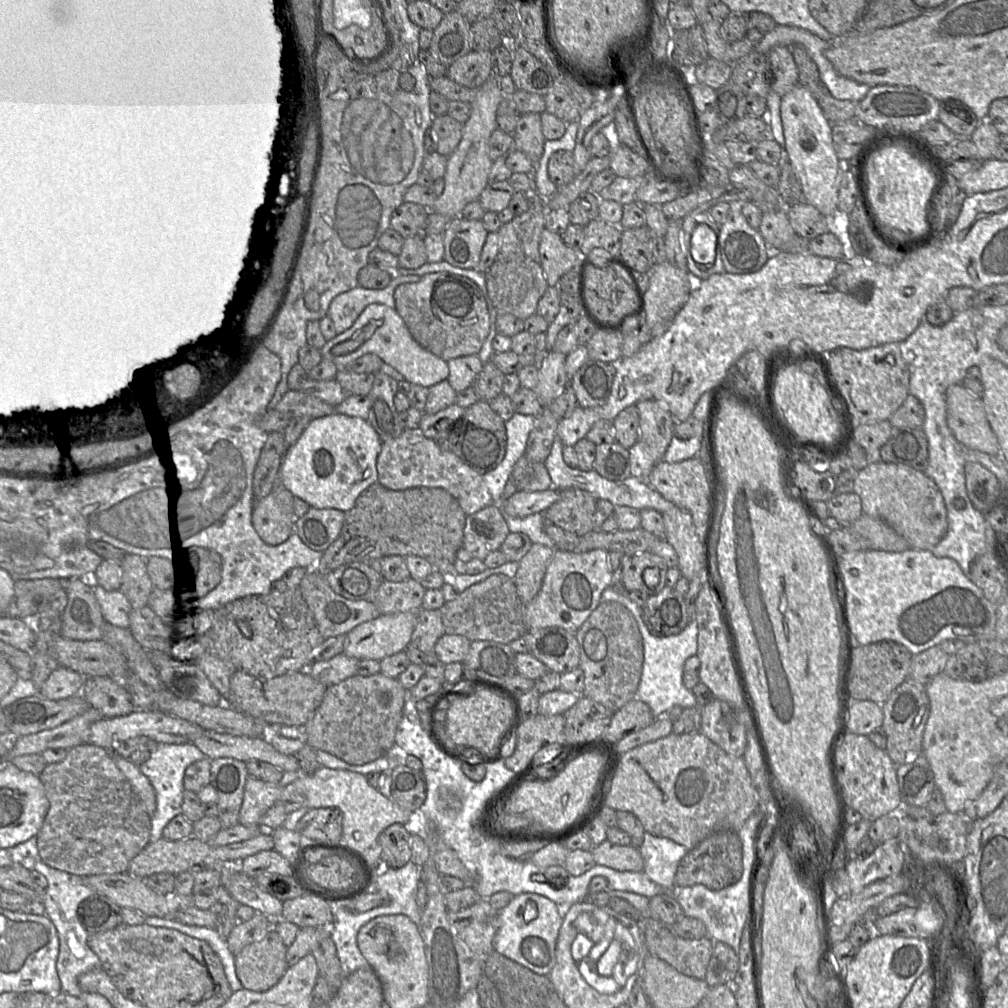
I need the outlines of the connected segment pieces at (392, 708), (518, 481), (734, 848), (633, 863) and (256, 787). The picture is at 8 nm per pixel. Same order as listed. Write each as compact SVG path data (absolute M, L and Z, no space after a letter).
M381 672L371 676L356 674L338 684L328 686L321 704L303 726L306 744L351 765L364 765L380 758L395 746L395 734L403 715L407 693L398 679L387 677Z
M521 456L515 463L511 479L514 481L518 491L544 491L552 488L550 475L544 462L534 462Z
M719 830L711 833L694 848L688 849L678 864L674 884L675 887L702 884L711 890L722 890L734 885L741 878L742 872L742 843L737 832Z
M604 840L592 848L593 858L596 864L615 869L617 871L641 872L644 861L639 848L632 845L616 845Z
M247 778L244 797L239 812L239 824L259 826L261 816L278 801L282 787L258 778Z

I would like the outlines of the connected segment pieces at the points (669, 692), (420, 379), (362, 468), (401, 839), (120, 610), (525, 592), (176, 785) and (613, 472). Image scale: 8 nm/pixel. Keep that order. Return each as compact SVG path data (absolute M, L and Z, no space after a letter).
M609 586L603 590L600 598L600 602L607 601L619 602L630 610L642 637L644 654L642 673L634 699L645 702L655 718L663 717L665 712L675 705L682 708L697 706L692 690L687 689L682 681L685 661L696 655L697 652L698 625L696 619L691 620L679 634L657 637L653 636L645 625L641 616L641 608L627 596L619 594L613 587Z
M382 304L368 305L348 330L325 343L321 354L322 358L330 360L339 369L345 369L364 355L375 354L385 364L395 368L403 379L412 385L431 387L448 380L447 361L421 347L411 336L396 309Z
M336 412L312 419L284 455L279 480L312 508L347 512L365 489L378 482L377 458L382 444L368 420Z
M400 823L388 826L378 837L383 867L401 868L411 860L411 836Z
M99 585L93 587L104 620L114 626L129 628L132 605L120 590L107 591Z
M532 543L530 550L519 561L514 583L524 605L538 594L554 551L555 548Z
M158 743L158 747L151 757L139 766L141 772L150 780L156 793L157 806L151 816L150 843L162 838L164 827L175 816L182 814L185 770L190 764L205 757L204 753L193 743Z
M618 442L596 445L594 470L602 477L621 481L631 476L629 449Z

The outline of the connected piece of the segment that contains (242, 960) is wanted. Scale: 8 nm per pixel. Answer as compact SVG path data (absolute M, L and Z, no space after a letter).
M273 927L259 941L235 955L236 974L243 988L256 992L269 990L288 968L287 947Z

